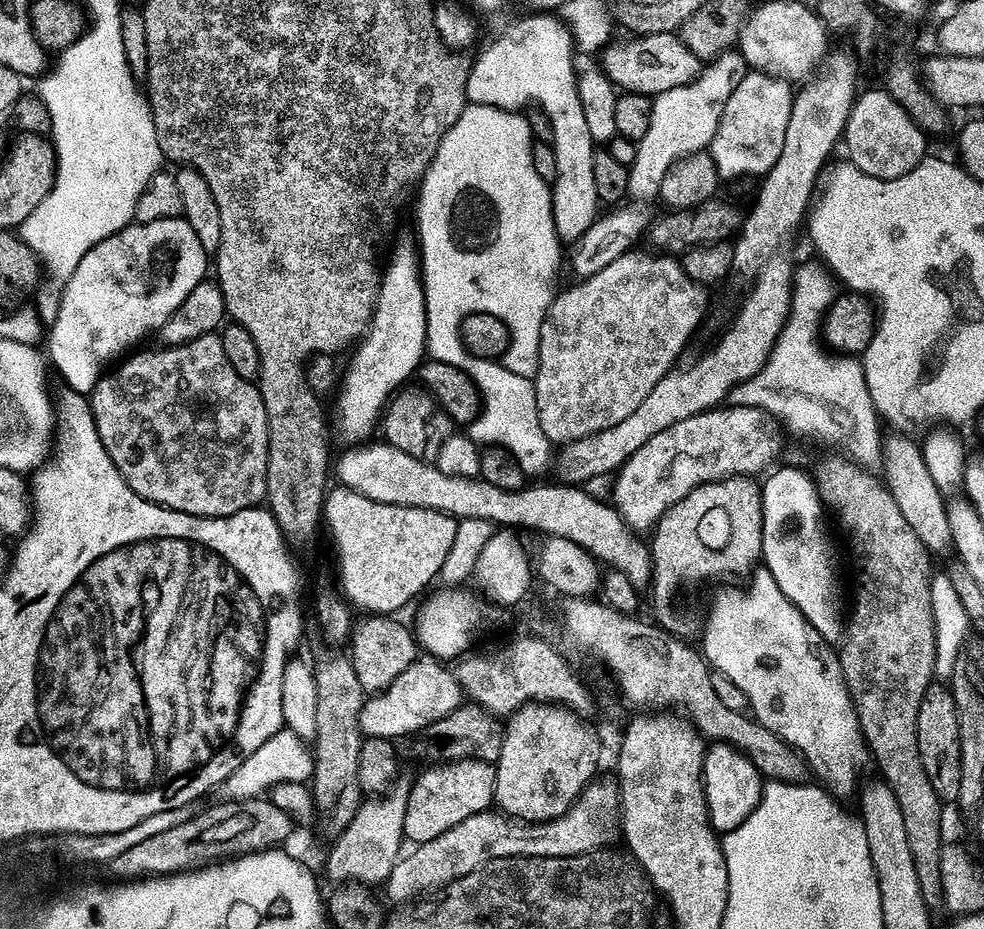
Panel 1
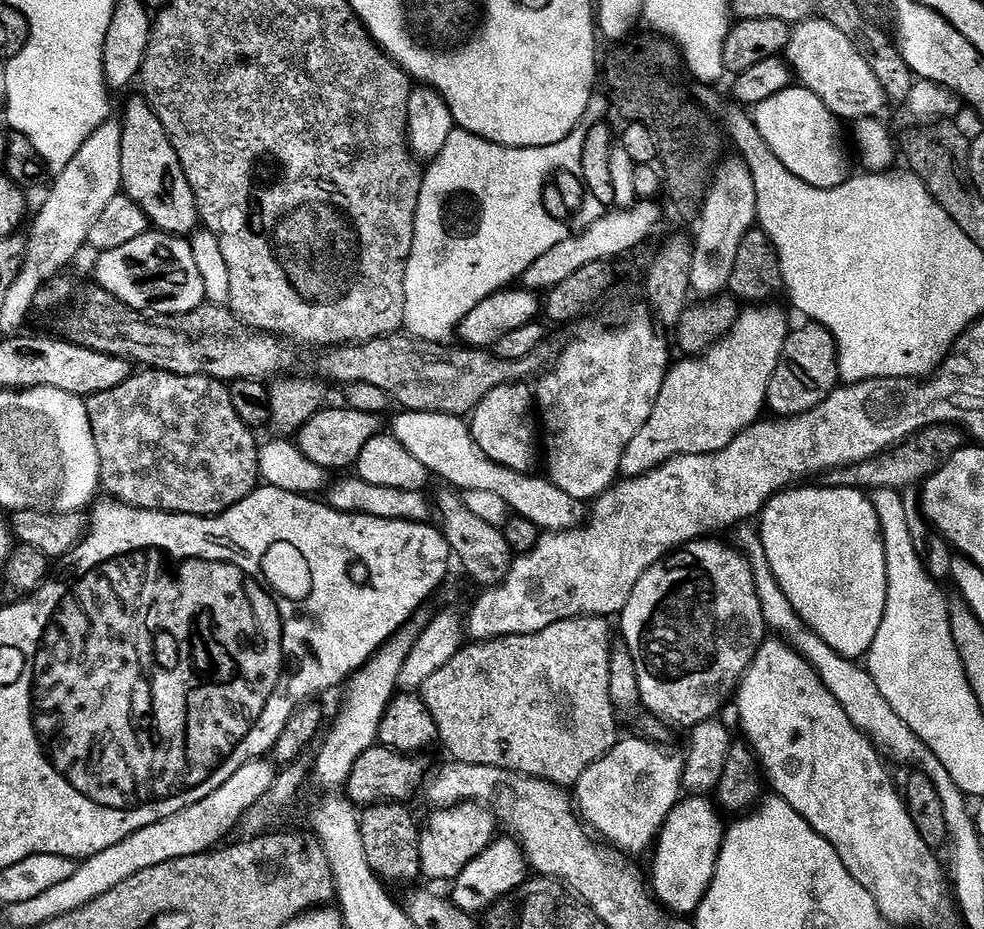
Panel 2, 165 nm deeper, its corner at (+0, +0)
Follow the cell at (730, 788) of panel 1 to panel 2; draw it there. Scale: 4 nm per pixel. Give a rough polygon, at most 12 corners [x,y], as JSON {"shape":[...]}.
{"shape":[[707,795],[677,800],[654,841],[650,891],[695,913],[726,831]]}

